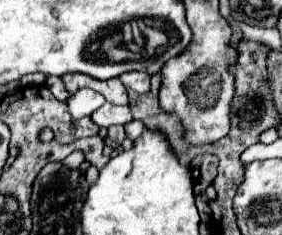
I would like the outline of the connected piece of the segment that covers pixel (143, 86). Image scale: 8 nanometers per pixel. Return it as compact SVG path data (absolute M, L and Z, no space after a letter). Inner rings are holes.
M146 71L124 73L124 75L120 75L120 81L124 83L124 87L134 89L136 93L148 93L150 91L150 75Z

